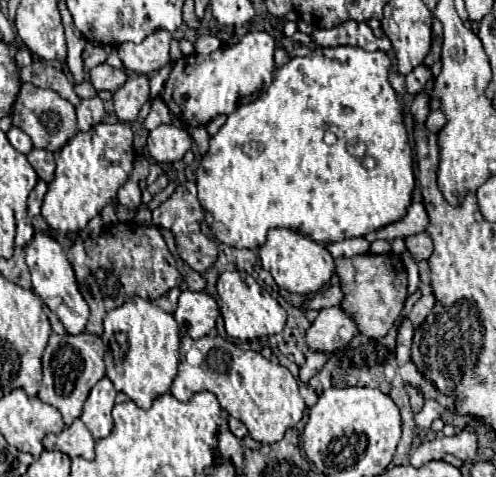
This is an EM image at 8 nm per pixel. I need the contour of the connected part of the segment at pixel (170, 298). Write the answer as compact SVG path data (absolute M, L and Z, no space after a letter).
M174 287L174 289L170 289L166 295L162 295L158 301L156 301L156 305L160 307L160 309L164 309L164 311L168 311L168 313L174 313L176 311L176 303L178 303L178 295L182 293L182 289L180 287Z

